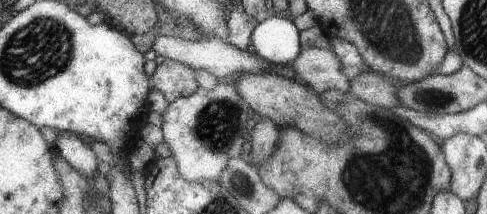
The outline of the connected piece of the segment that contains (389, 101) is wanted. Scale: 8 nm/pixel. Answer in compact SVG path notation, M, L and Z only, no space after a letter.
M370 71L353 78L348 91L354 98L362 99L371 105L378 105L386 109L400 106L396 96L397 86L391 80Z

